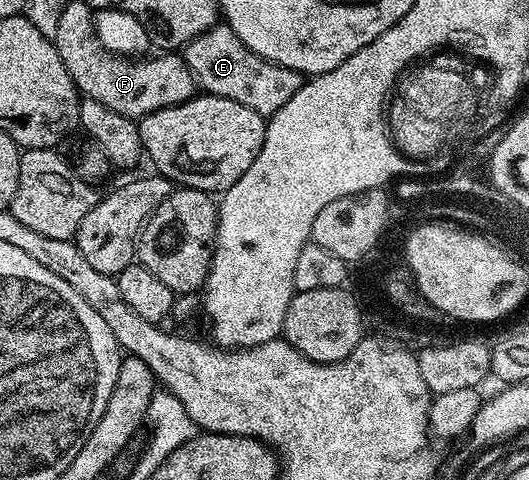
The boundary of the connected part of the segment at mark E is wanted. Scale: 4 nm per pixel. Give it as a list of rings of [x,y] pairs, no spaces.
[[[226,24],[211,26],[190,40],[183,47],[182,57],[201,91],[217,94],[226,100],[238,100],[238,104],[246,104],[246,108],[254,108],[254,112],[265,116],[278,112],[278,108],[282,108],[302,84],[301,74],[250,52]]]

